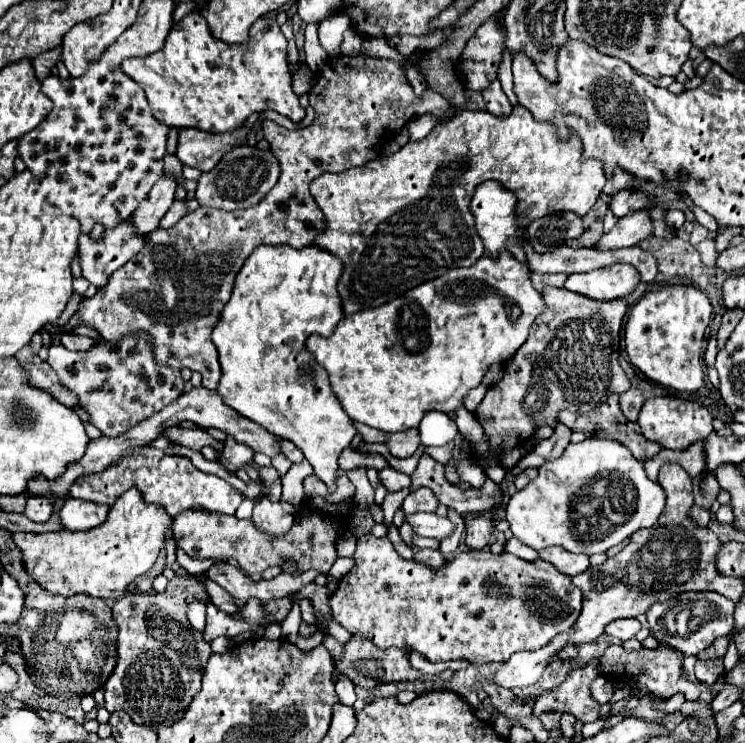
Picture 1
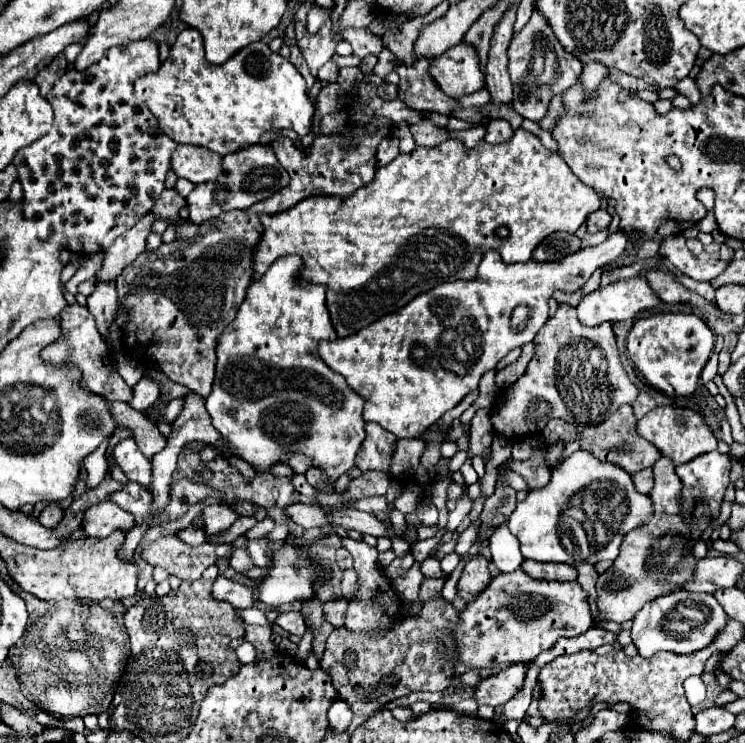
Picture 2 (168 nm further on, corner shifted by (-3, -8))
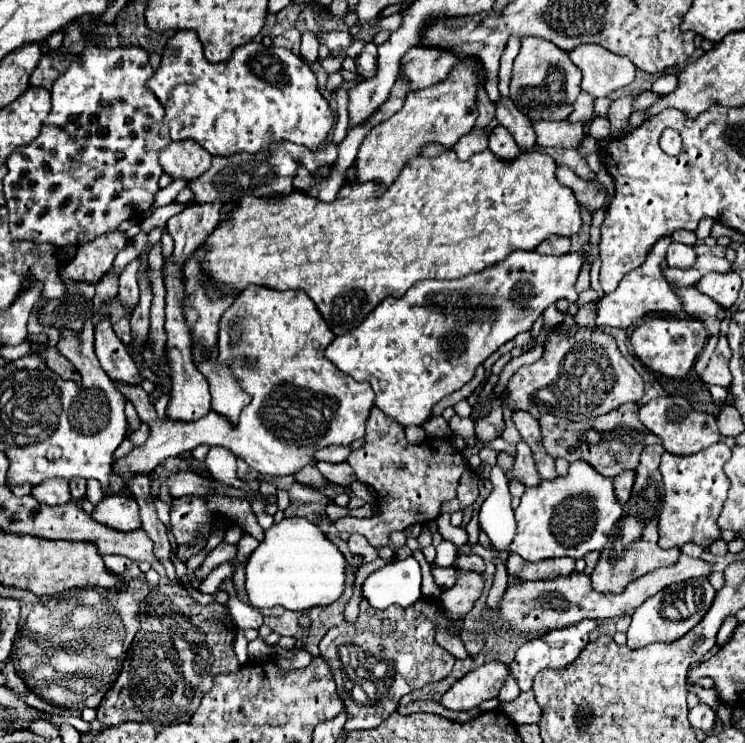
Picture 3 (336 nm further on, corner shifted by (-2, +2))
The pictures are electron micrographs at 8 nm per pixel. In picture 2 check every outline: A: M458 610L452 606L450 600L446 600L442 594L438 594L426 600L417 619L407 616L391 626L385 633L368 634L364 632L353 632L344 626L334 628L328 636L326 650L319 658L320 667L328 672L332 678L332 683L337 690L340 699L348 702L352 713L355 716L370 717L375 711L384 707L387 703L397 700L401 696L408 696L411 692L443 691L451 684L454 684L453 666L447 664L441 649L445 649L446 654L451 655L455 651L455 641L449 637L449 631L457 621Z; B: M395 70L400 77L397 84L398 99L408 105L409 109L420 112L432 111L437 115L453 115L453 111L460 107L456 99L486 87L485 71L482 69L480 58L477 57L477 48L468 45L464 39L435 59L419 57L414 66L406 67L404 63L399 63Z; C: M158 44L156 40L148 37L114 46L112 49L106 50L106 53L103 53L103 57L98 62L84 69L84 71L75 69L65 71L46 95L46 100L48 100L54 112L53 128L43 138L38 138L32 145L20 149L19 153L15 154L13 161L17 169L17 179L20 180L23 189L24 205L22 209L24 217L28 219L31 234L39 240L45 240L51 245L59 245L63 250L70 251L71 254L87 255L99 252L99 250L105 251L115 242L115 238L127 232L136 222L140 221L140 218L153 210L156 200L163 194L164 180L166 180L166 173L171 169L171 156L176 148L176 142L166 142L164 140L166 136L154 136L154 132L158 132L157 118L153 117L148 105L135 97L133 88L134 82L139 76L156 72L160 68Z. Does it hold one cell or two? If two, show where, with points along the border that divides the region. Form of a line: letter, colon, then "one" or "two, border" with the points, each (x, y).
A: one
B: two, border (433, 59), (428, 67), (431, 78), (449, 96), (457, 98)
C: one

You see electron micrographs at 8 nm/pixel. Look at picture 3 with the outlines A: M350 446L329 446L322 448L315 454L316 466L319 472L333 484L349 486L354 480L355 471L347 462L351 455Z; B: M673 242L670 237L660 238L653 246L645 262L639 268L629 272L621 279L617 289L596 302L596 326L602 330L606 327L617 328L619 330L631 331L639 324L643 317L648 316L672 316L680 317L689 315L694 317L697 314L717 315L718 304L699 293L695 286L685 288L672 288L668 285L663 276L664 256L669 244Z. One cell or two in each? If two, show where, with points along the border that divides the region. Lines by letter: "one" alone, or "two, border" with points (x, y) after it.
A: two, border (346, 461), (329, 462), (319, 460), (317, 462)
B: two, border (674, 288), (673, 291), (682, 302), (685, 314)

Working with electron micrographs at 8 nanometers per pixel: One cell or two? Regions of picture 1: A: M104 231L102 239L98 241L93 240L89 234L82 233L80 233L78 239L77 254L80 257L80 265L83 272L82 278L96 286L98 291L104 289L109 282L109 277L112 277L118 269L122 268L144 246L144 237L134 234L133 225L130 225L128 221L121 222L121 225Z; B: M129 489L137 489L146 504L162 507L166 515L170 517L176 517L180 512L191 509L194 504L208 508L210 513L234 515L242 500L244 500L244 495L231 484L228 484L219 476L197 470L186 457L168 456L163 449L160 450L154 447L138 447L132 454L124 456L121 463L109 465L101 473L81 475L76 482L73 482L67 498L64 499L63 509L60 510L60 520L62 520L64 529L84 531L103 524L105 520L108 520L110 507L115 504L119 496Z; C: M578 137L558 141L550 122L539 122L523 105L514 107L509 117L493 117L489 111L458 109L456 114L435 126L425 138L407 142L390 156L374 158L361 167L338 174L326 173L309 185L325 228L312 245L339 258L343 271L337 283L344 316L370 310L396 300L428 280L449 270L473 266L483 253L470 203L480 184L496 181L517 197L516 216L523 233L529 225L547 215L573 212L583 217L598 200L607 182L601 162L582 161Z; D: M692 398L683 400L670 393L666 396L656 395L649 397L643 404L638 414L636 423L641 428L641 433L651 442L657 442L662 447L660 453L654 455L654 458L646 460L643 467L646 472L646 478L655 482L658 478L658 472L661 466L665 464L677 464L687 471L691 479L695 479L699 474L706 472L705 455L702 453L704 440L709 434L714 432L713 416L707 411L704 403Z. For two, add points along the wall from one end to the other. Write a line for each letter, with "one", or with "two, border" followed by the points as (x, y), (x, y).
A: one
B: two, border (67, 497), (72, 496), (97, 503), (105, 503), (110, 506)
C: one
D: two, border (703, 441), (696, 441), (685, 449), (662, 448)

